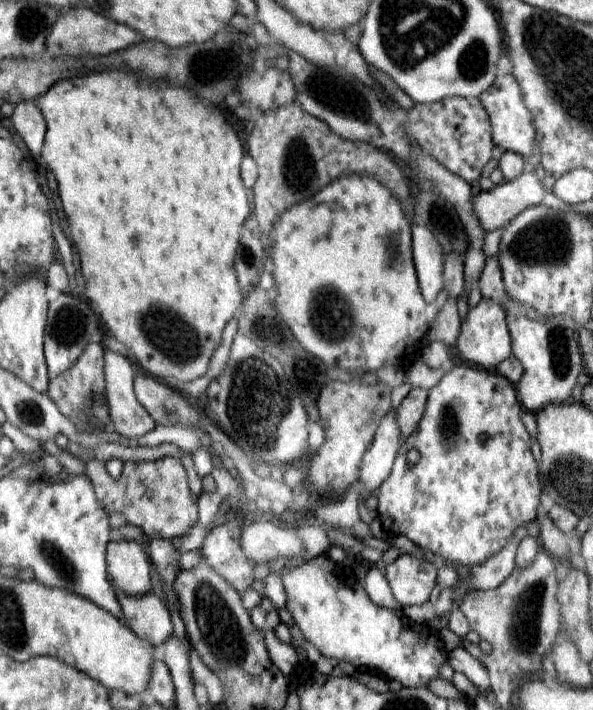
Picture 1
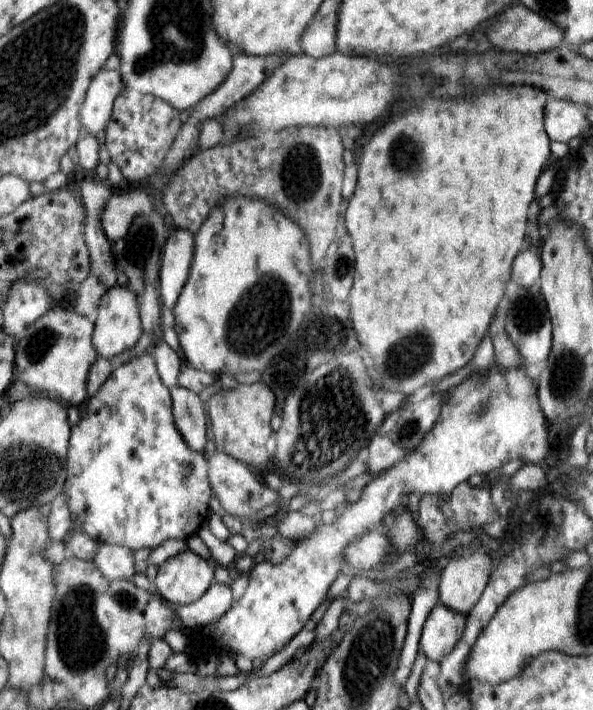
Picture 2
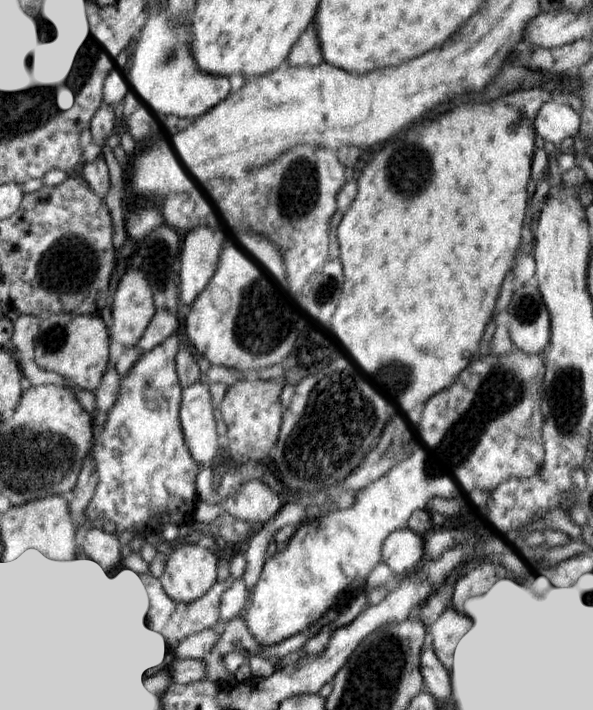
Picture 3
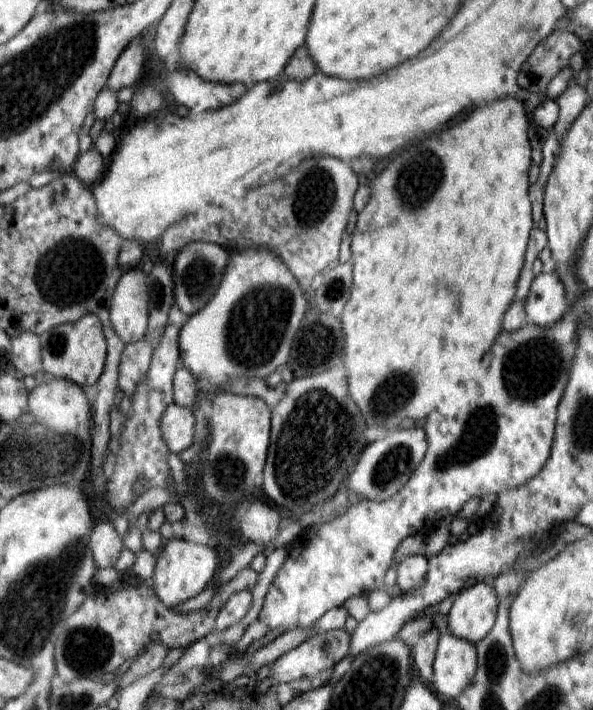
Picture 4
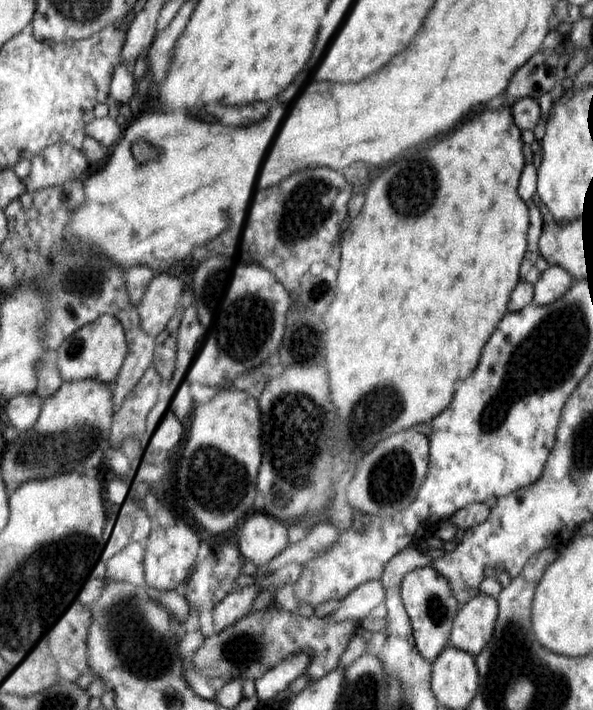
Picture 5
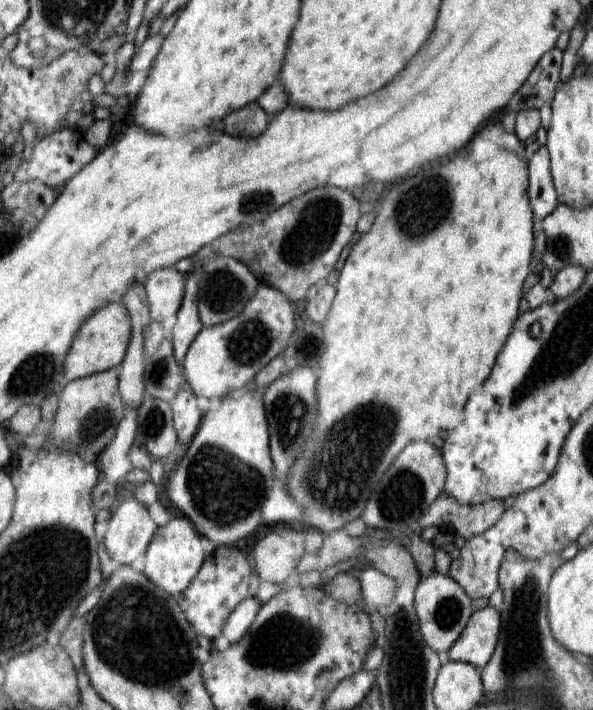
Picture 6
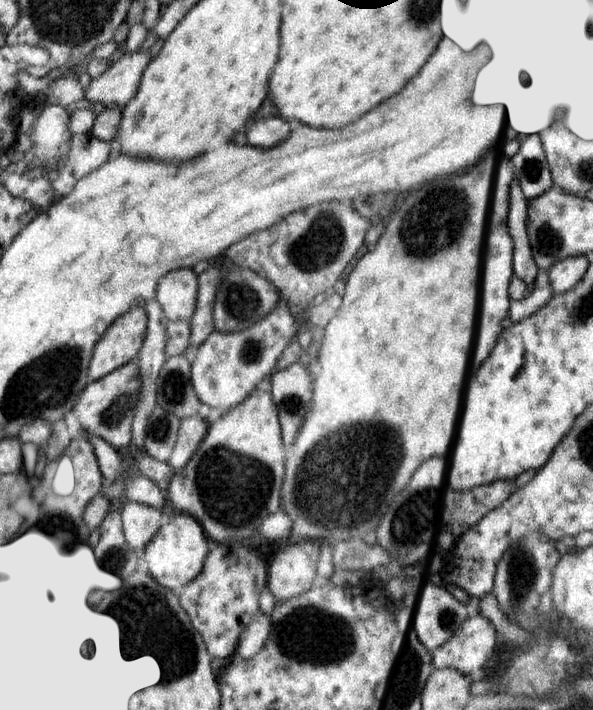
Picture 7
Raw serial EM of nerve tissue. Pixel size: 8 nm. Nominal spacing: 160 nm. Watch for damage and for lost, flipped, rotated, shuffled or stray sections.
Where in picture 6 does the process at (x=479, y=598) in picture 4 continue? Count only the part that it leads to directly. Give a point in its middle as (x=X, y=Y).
(x=477, y=644)

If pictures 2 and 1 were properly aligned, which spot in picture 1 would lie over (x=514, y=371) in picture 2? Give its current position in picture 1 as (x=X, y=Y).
(x=78, y=371)

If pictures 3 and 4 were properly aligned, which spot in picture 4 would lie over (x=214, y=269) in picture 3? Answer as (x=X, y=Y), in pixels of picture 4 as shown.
(x=202, y=279)

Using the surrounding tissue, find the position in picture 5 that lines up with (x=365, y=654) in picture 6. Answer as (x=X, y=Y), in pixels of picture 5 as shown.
(x=361, y=652)

